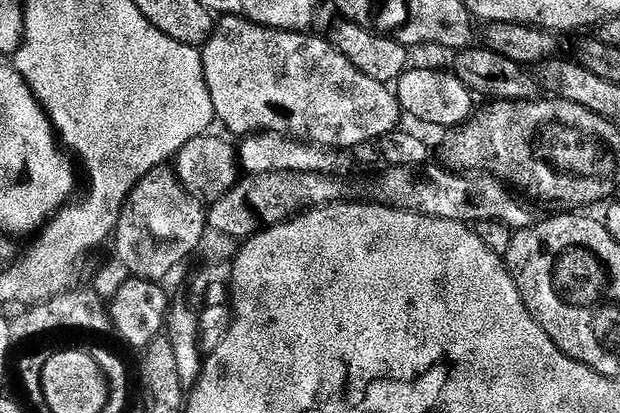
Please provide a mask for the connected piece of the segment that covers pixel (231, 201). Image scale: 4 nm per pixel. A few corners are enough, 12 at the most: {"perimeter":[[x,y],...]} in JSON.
{"perimeter":[[328,175],[241,178],[208,209],[209,228],[244,241],[325,207]]}

